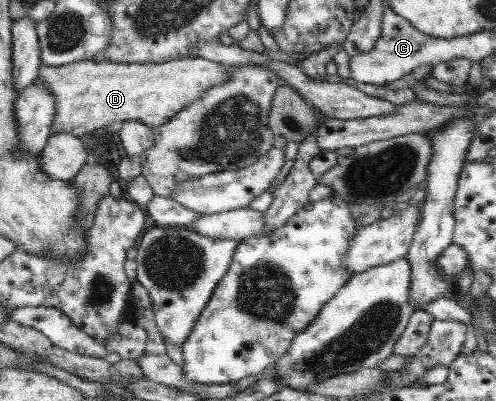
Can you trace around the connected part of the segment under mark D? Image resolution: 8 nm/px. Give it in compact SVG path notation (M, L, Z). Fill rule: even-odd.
M197 56L160 64L88 60L58 67L43 64L37 80L56 101L51 135L67 132L80 138L104 125L128 121L138 121L152 129L160 127L199 100L208 89L227 81L228 67Z

